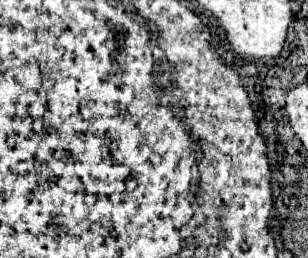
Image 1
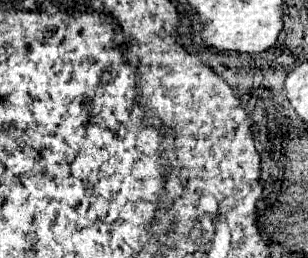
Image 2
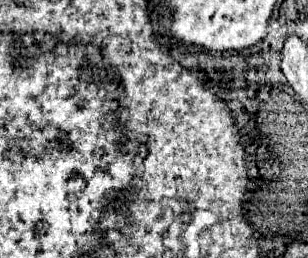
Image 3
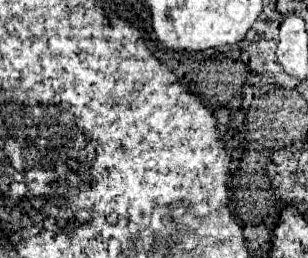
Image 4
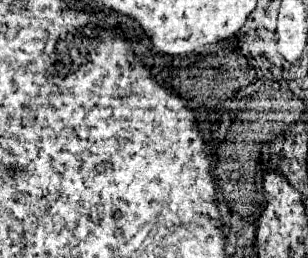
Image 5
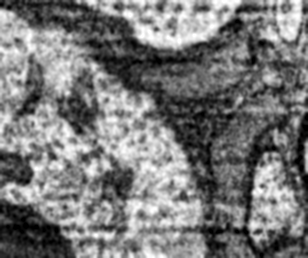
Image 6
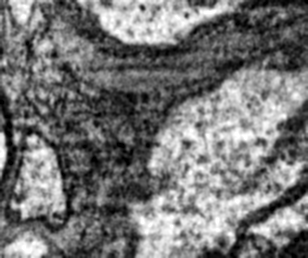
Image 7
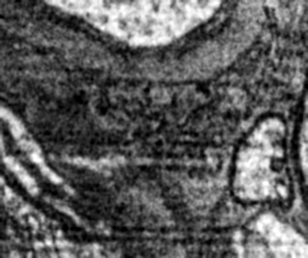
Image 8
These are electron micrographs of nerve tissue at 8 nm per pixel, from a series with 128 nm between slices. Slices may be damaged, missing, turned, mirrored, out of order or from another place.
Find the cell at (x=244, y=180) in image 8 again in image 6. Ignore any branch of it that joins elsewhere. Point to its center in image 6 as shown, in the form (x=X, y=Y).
(x=274, y=214)

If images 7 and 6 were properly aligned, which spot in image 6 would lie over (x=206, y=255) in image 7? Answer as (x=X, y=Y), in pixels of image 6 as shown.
(x=101, y=255)

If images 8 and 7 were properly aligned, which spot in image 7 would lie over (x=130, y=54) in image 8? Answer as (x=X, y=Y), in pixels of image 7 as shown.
(x=177, y=54)

